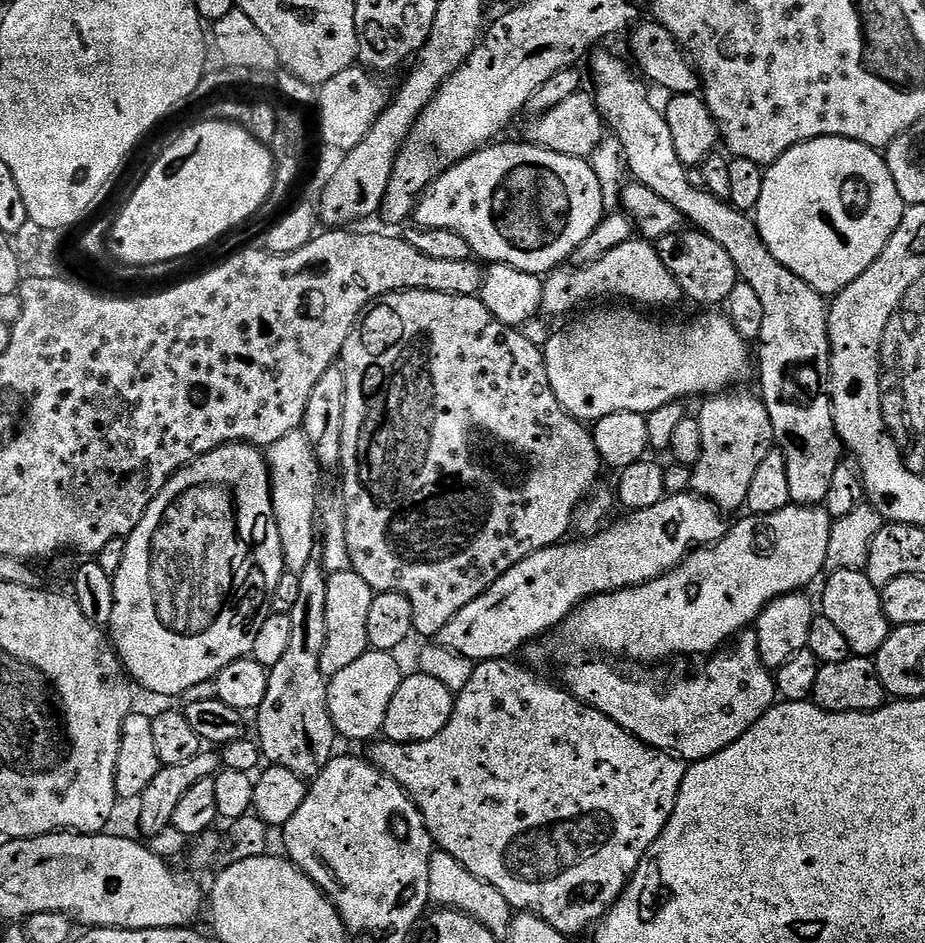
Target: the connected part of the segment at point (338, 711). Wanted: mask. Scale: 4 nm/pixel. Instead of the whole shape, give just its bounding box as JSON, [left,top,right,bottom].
[328,650,402,742]

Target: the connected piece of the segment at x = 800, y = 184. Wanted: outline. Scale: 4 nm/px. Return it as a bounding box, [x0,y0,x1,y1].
[754,136,905,298]

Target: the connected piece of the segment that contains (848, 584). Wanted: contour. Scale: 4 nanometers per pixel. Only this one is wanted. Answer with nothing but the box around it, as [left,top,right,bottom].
[818,570,890,657]

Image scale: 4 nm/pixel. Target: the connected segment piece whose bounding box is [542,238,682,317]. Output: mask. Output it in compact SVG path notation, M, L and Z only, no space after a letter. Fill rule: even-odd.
M633 238L602 254L598 262L583 266L561 266L547 273L542 290L542 312L545 317L564 316L567 312L574 311L579 304L584 304L587 300L600 300L603 296L617 296L620 300L633 300L636 304L649 304L652 308L664 308L667 304L676 304L682 300L680 286L674 274L670 274L670 270L666 268L666 262L662 262L655 243L643 238Z

